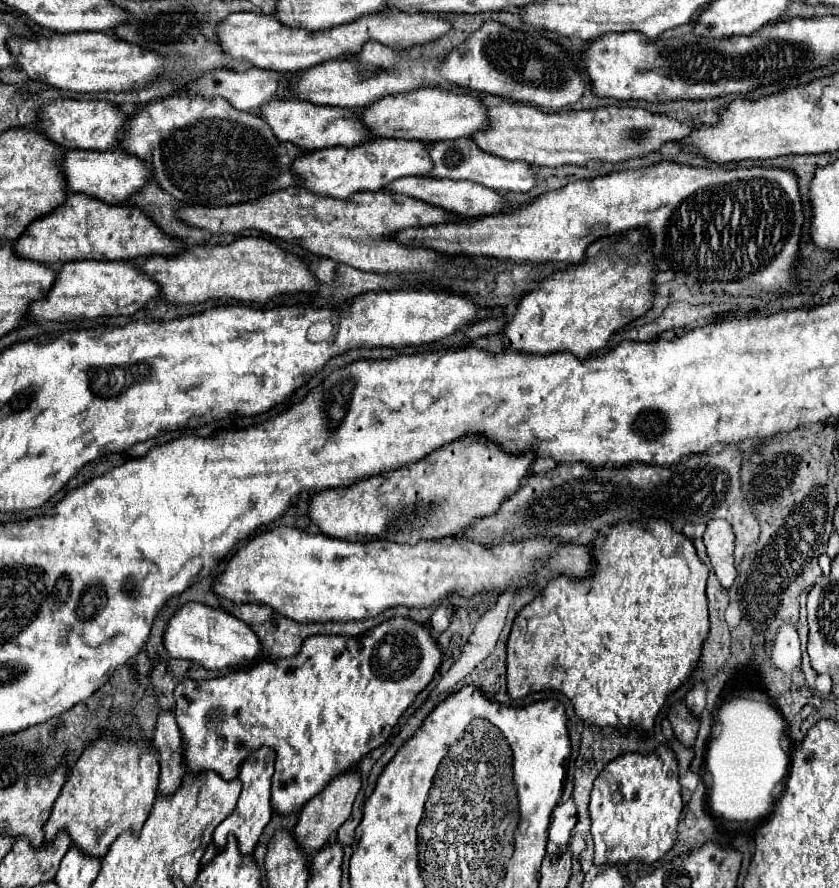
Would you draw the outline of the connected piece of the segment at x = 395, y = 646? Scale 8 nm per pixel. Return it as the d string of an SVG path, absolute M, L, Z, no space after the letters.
M396 616L374 626L368 634L356 638L334 634L310 636L302 644L300 652L292 658L282 658L276 662L260 660L248 670L234 670L214 680L200 682L184 678L174 688L174 714L184 738L184 758L188 772L196 772L196 768L216 770L224 780L232 780L240 772L242 780L242 794L234 812L214 830L216 846L222 848L226 844L226 836L234 834L238 838L242 854L250 854L264 826L270 822L272 808L280 814L288 814L294 808L304 806L334 776L354 768L364 754L384 744L392 732L392 726L398 722L404 710L432 682L432 676L436 674L440 662L442 652L434 638L434 630L412 622L410 618Z

